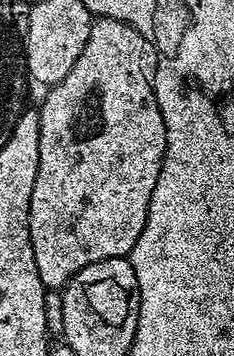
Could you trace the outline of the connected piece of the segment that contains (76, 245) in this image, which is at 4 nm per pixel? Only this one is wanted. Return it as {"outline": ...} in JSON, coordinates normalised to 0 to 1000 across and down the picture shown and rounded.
{"outline":[[[419,48],[389,76],[389,98],[372,98],[372,132],[355,132],[355,154],[321,166],[321,188],[286,199],[286,222],[205,253],[192,287],[167,295],[175,331],[167,334],[167,492],[150,492],[150,537],[132,537],[132,593],[124,596],[124,635],[132,638],[132,694],[150,705],[150,750],[167,750],[167,784],[197,815],[256,817],[278,798],[355,750],[389,739],[423,739],[440,728],[547,722],[577,694],[594,660],[620,635],[628,593],[645,570],[645,548],[662,537],[662,514],[679,503],[688,461],[705,444],[705,348],[697,323],[671,298],[654,264],[650,225],[611,197],[585,194],[585,115],[594,96],[564,70],[521,59],[483,59],[466,48]]]}

